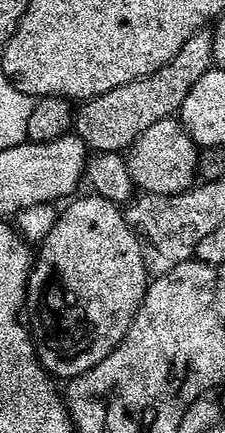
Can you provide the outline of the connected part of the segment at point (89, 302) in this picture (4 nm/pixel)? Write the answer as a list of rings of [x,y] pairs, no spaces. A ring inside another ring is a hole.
[[[89,194],[90,196],[79,195],[79,200],[71,199],[66,209],[62,208],[58,213],[58,220],[52,226],[52,230],[42,239],[39,252],[36,252],[36,259],[33,261],[30,270],[30,281],[26,284],[26,302],[24,305],[25,315],[28,317],[28,327],[31,337],[34,341],[35,349],[40,350],[40,359],[42,367],[50,373],[51,377],[66,376],[65,378],[73,378],[84,374],[92,366],[96,366],[104,358],[108,358],[108,354],[112,354],[112,350],[116,350],[116,346],[121,344],[124,334],[128,334],[128,326],[132,326],[132,318],[136,318],[136,310],[140,310],[140,302],[146,293],[148,283],[148,265],[145,256],[142,254],[142,247],[138,241],[138,236],[128,226],[123,209],[119,205],[114,204],[111,200],[107,200],[104,196],[97,194]]]

